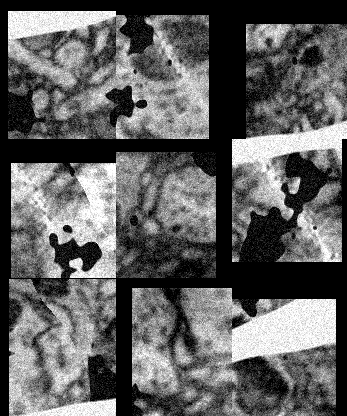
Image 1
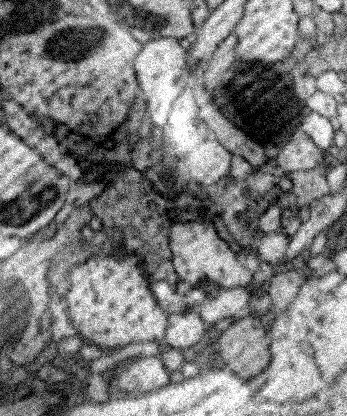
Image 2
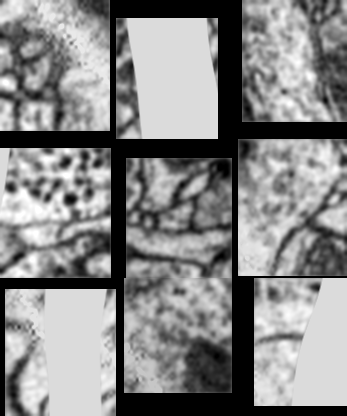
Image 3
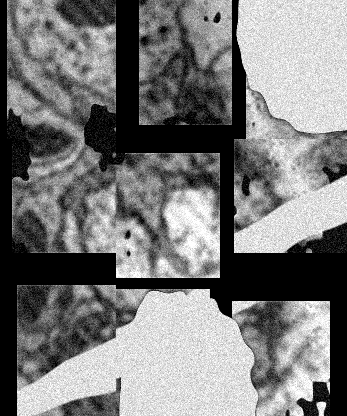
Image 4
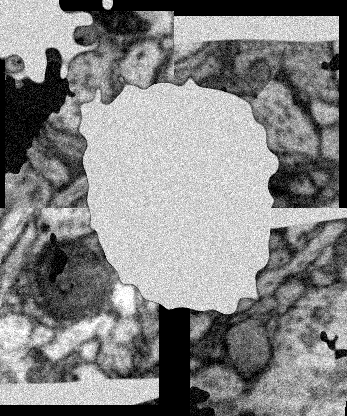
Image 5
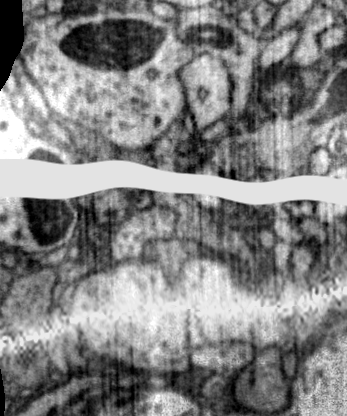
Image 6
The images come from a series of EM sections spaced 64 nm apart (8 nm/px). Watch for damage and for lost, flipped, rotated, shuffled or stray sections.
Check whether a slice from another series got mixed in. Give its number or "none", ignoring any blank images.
3

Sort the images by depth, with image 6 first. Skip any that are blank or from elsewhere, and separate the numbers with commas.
6, 1, 4, 2, 5

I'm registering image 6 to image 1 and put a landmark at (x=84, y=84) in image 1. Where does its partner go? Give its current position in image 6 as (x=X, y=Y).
(x=343, y=245)

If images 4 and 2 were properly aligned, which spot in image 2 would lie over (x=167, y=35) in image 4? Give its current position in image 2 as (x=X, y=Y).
(x=126, y=84)

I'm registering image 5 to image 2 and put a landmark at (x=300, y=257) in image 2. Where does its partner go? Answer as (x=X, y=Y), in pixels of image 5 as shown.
(x=306, y=263)

